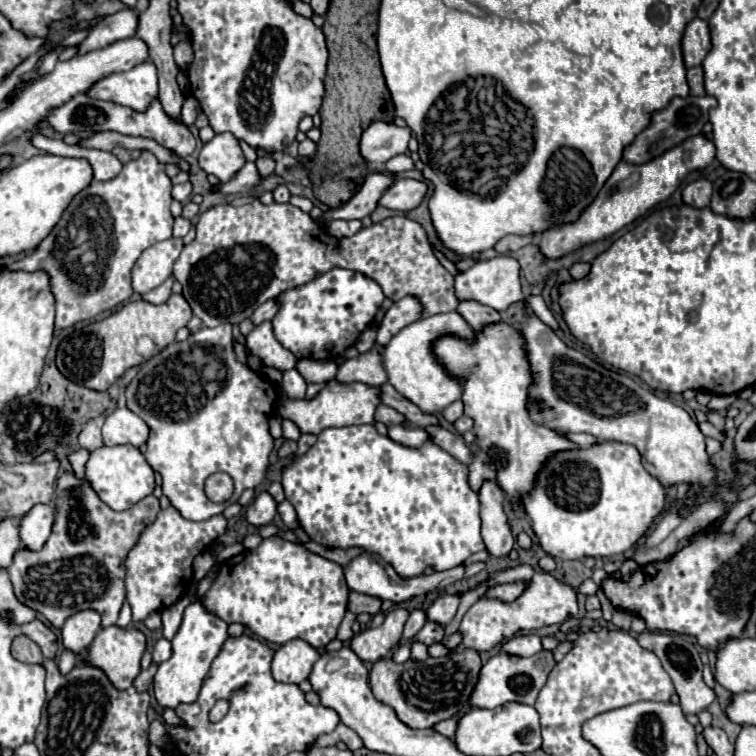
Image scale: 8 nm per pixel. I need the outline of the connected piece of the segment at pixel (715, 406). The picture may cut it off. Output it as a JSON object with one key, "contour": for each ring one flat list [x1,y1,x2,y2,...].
{"contour":[[730,394,726,396,713,395,711,401,707,405,707,408,709,411,725,410,729,408,736,399,736,394]]}

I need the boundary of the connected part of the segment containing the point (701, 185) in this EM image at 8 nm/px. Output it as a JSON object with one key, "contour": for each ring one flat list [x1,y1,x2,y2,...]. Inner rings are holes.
{"contour":[[706,178,690,182,682,192,682,200,694,208,710,206,710,198,712,198,712,184]]}

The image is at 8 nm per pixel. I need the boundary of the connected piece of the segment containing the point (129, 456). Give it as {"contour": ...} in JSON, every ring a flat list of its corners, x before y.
{"contour":[[102,446,94,450,86,464,86,478,100,496,100,500,106,502,112,510,132,508,136,502,152,494,156,486,154,470,136,446]]}

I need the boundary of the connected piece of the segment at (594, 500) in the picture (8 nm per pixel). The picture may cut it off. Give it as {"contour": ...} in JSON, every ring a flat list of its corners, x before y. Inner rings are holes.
{"contour":[[596,442,588,448,574,448,552,454,536,476,534,488,520,498,520,504,532,524,540,548,552,558,580,560,586,556,614,558,634,548,638,538,648,532,654,516,664,508,664,486,650,476,634,446,624,442]]}

